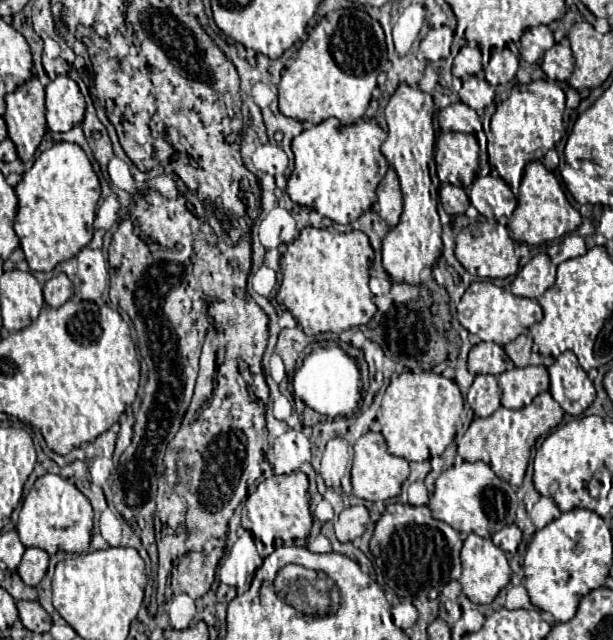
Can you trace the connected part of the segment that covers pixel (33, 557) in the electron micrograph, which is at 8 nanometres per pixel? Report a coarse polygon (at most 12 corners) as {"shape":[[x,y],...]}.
{"shape":[[37,547],[25,551],[17,573],[37,587],[45,577],[49,555]]}

